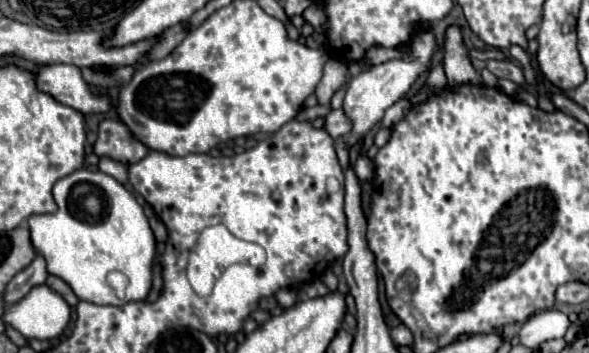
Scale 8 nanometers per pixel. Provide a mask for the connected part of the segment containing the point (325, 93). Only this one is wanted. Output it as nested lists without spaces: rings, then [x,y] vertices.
[[[329,60],[323,68],[323,78],[315,90],[319,104],[329,104],[335,90],[339,90],[341,86],[347,86],[347,84],[349,84],[349,76],[347,76],[345,64],[339,60]]]

